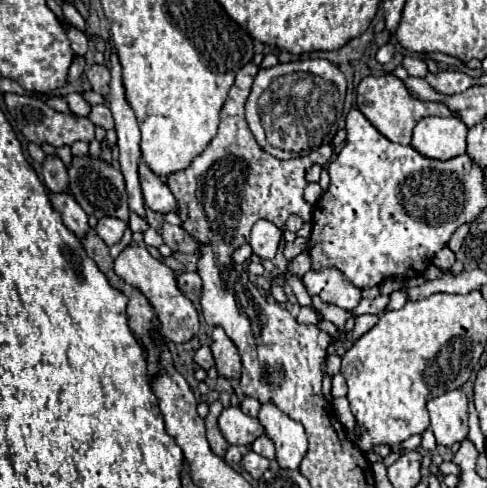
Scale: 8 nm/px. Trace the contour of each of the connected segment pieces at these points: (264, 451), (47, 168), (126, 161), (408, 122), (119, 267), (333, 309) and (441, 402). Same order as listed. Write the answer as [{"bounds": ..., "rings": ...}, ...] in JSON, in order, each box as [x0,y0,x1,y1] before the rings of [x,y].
[{"bounds":[250,437,276,461],"rings":[[[258,437],[250,447],[252,447],[252,451],[256,451],[256,453],[264,455],[264,457],[266,457],[266,459],[270,459],[270,461],[274,461],[274,457],[276,457],[274,445],[272,445],[272,441],[270,441],[268,437]]]},{"bounds":[42,155,68,193],"rings":[[[46,155],[44,157],[42,177],[44,177],[44,185],[50,191],[54,191],[54,193],[68,191],[68,173],[66,173],[66,167],[60,161],[60,157],[56,157],[56,155]]]},{"bounds":[110,55,146,219],"rings":[[[116,55],[110,57],[110,69],[112,69],[112,83],[110,83],[110,111],[116,121],[116,133],[118,133],[118,149],[120,149],[120,171],[126,181],[128,191],[128,205],[134,213],[138,213],[142,219],[146,219],[144,211],[144,199],[140,191],[138,181],[138,161],[140,161],[140,129],[136,123],[136,117],[126,103],[124,87],[122,87],[122,67],[116,59]]]},{"bounds":[356,73,452,145],"rings":[[[388,73],[388,75],[372,75],[372,77],[364,77],[358,85],[358,95],[356,95],[356,105],[362,111],[362,115],[390,141],[400,143],[400,145],[410,145],[412,139],[412,129],[414,125],[428,117],[428,115],[440,115],[440,117],[450,117],[452,111],[444,105],[444,103],[436,103],[436,101],[420,101],[418,97],[412,97],[412,93],[408,93],[408,87],[404,85],[402,79],[398,79],[396,75]]]},{"bounds":[114,245,198,343],"rings":[[[130,245],[126,249],[122,249],[122,253],[118,255],[118,259],[114,261],[114,271],[118,277],[122,277],[126,283],[130,283],[132,287],[140,289],[146,299],[150,301],[150,305],[154,307],[154,313],[160,321],[160,333],[172,341],[172,343],[186,343],[190,337],[196,335],[198,331],[198,313],[192,305],[190,299],[186,299],[178,285],[176,285],[176,275],[174,271],[164,265],[162,261],[154,259],[146,247],[138,247],[138,245]]]},{"bounds":[312,297,352,331],"rings":[[[312,297],[312,301],[314,301],[314,307],[322,313],[320,319],[328,319],[328,321],[332,321],[338,329],[344,331],[344,323],[346,323],[346,319],[352,315],[350,311],[340,309],[340,307],[336,307],[336,305],[326,305],[326,303],[320,301],[320,297]]]},{"bounds":[428,389,468,447],"rings":[[[460,389],[432,399],[428,411],[438,445],[450,447],[468,437],[468,397]]]}]

